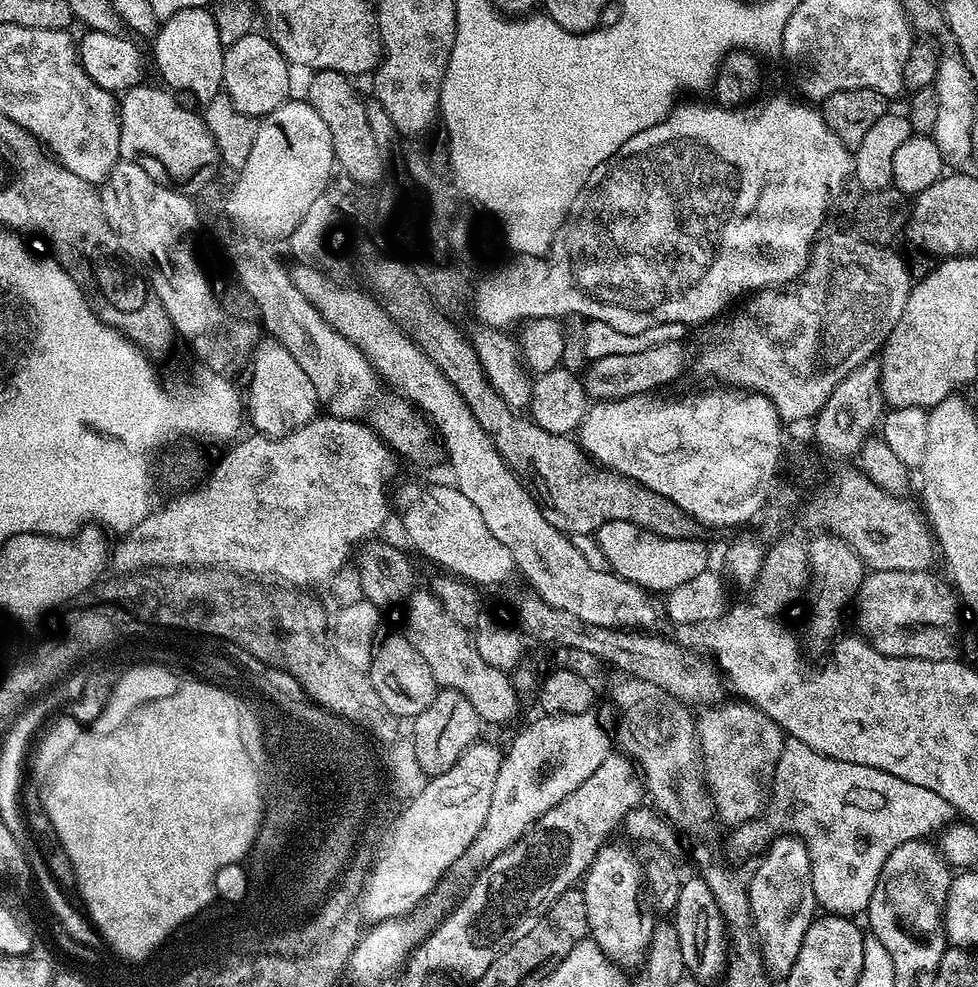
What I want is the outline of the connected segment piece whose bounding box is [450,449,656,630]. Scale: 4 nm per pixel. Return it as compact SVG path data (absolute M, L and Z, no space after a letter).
M497 450L484 452L478 462L464 462L450 469L452 475L451 483L470 502L474 502L478 514L482 514L482 522L486 522L486 530L510 550L512 562L517 573L520 572L528 579L528 584L533 593L539 596L541 600L546 601L550 606L558 610L566 610L566 614L572 614L582 622L590 626L617 628L623 630L644 630L647 629L648 620L656 616L656 604L643 592L641 585L635 580L623 580L611 570L605 570L603 567L595 568L588 564L589 557L575 549L571 539L565 533L558 531L546 518L542 518L540 505L536 503L533 493L519 480L519 477L508 471L504 465Z

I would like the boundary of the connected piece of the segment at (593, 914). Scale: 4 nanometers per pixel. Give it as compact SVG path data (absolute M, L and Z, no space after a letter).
M605 842L603 845L601 845L596 852L596 857L592 859L592 865L588 867L588 871L585 872L582 877L582 891L584 893L584 897L586 898L586 918L588 919L588 930L591 939L596 941L596 945L598 945L601 950L606 953L606 955L611 956L613 960L622 966L629 966L628 964L633 964L633 966L636 966L641 963L644 951L648 948L648 938L651 932L649 925L647 923L644 925L644 908L642 905L640 905L640 892L642 896L642 889L645 887L644 870L640 867L636 853L631 847L627 848L627 846L624 844L612 843L613 842Z

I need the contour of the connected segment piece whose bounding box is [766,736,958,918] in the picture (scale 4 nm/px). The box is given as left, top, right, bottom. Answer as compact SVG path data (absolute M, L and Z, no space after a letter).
M788 736L782 746L782 754L778 758L778 766L772 779L772 795L766 809L766 821L768 820L769 826L773 828L773 833L791 834L800 837L804 841L814 869L817 905L825 913L849 918L855 917L857 915L855 912L863 913L867 909L874 892L874 886L878 882L878 874L882 870L886 858L890 858L890 854L894 854L894 850L898 846L902 846L911 840L923 840L932 838L932 835L935 837L937 834L943 833L953 823L951 820L957 819L957 816L956 808L950 806L950 802L946 802L946 798L941 798L940 795L934 794L934 790L930 790L926 786L914 786L914 782L906 782L902 778L898 778L894 774L886 774L882 770L874 770L874 766L858 766L858 762L842 762L838 758L823 756L814 750L810 750L810 746L806 746L806 742L798 742L798 738L793 736Z

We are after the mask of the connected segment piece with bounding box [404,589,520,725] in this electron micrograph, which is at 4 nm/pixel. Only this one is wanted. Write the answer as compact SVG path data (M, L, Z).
M430 590L413 591L407 601L407 608L404 634L430 667L437 685L458 690L470 702L470 706L474 706L478 718L485 725L510 723L520 708L518 694L510 680L511 675L483 661L473 633L465 625L455 622Z

